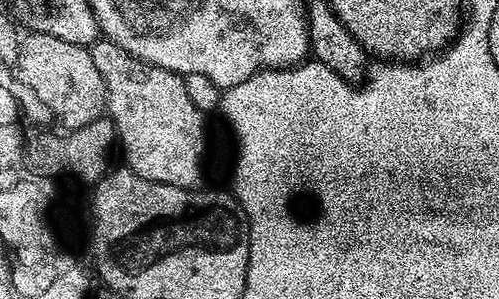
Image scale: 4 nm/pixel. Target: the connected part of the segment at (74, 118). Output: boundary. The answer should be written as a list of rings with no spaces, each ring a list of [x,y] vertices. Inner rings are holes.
[[[31,33],[24,38],[19,45],[19,58],[17,60],[17,77],[41,100],[48,112],[55,114],[55,119],[60,123],[64,132],[82,132],[90,128],[91,122],[105,111],[107,101],[107,90],[103,79],[99,74],[93,73],[91,66],[91,52],[86,47],[78,47],[69,41],[61,41],[61,37],[44,35],[42,33]]]

